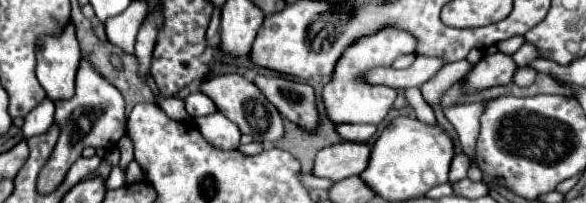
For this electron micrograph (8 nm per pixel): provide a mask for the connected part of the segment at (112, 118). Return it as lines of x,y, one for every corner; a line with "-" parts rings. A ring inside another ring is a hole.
82,59
76,75
76,93
72,99
56,103
54,123
60,127
60,137
52,151
48,167
42,171
42,177
48,179
52,185
60,183
64,171
68,171
68,167
82,155
84,147
114,147
120,141
120,137
126,133
124,99
116,87
102,79
92,69
92,65

